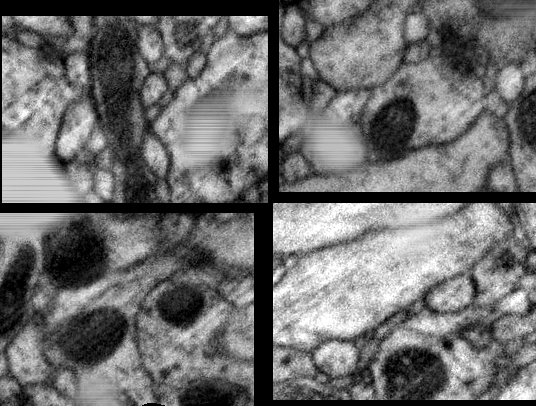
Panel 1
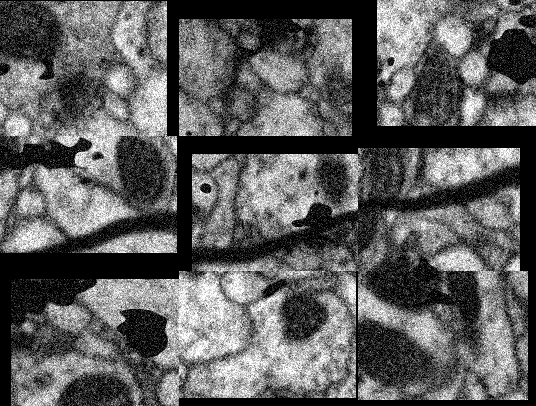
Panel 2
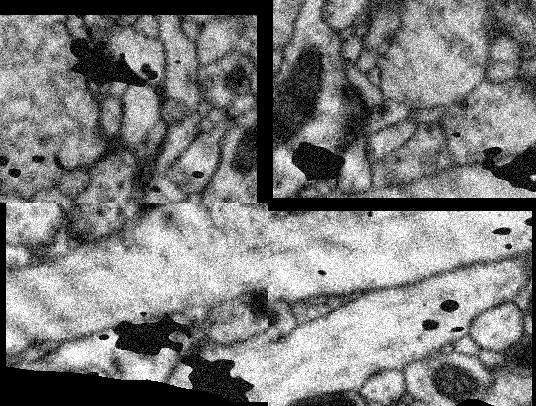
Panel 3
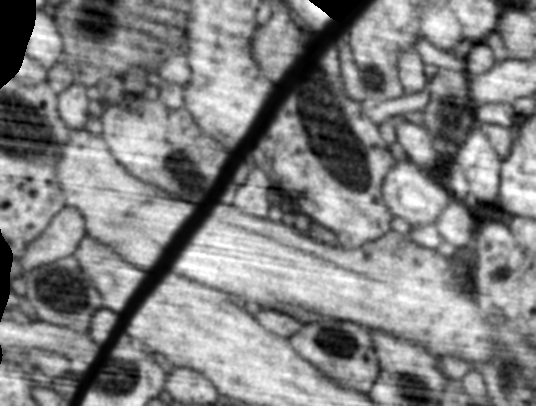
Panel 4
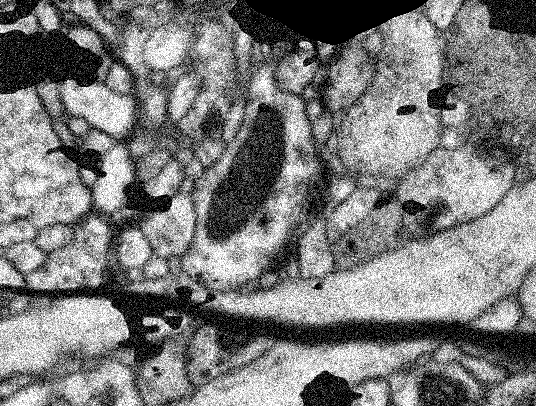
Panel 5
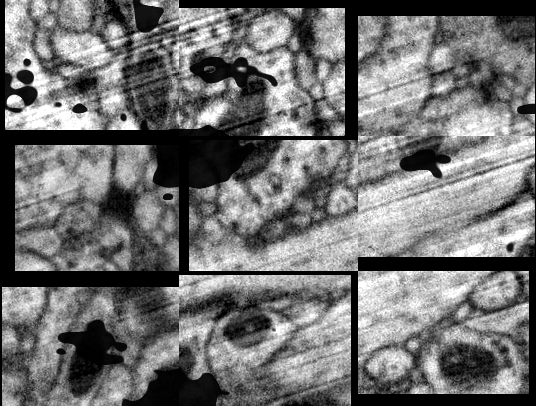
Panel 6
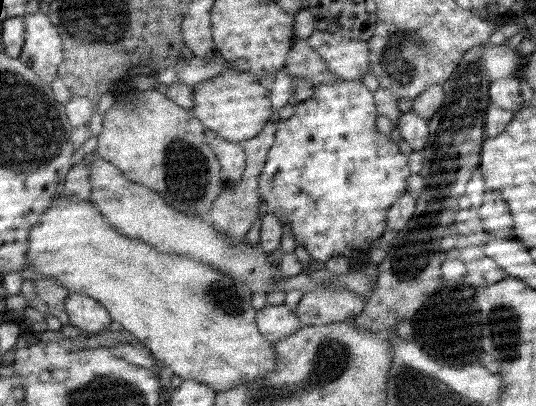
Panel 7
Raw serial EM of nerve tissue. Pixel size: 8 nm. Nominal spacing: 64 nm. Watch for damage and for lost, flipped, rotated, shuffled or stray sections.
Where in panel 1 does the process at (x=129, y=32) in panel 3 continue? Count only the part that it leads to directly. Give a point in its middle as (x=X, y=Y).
(x=49, y=23)

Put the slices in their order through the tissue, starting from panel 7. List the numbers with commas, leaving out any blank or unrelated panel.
7, 2, 1, 6, 4, 5, 3

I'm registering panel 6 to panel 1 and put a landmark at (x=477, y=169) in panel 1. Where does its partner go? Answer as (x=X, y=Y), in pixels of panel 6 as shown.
(x=511, y=168)

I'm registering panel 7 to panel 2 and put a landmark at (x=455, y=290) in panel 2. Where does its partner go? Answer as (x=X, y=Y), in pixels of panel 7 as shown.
(x=497, y=344)

